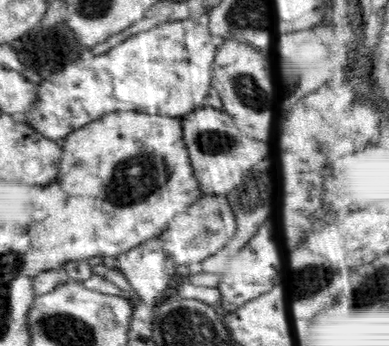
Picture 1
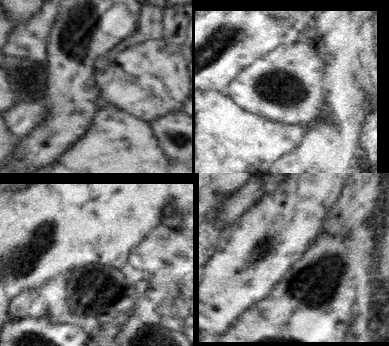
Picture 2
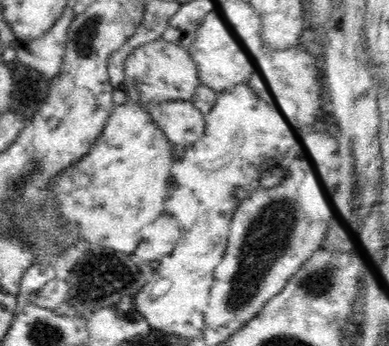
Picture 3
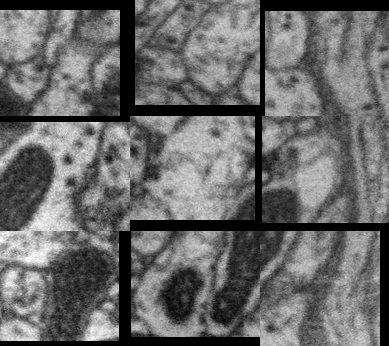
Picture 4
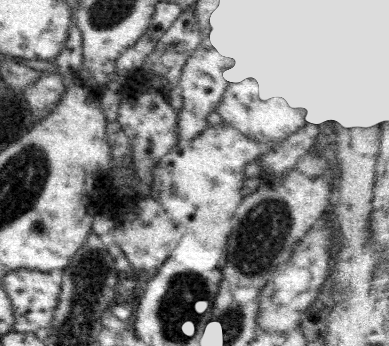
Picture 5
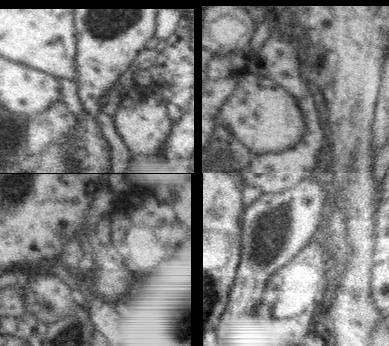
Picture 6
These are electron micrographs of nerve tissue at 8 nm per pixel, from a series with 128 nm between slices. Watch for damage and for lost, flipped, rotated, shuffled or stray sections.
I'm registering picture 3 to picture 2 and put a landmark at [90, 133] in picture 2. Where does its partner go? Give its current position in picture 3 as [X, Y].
[98, 128]

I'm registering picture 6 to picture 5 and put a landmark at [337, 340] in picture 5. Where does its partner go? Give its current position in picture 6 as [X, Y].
[345, 340]

